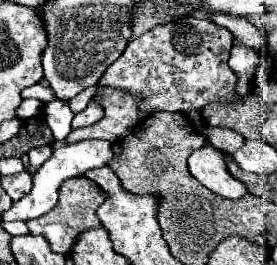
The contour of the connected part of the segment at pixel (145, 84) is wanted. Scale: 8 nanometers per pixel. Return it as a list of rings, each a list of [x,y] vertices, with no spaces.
[[[183,16],[171,20],[167,24],[155,26],[153,30],[145,32],[143,36],[131,40],[125,52],[117,58],[117,62],[103,74],[97,84],[97,92],[91,98],[89,106],[75,114],[73,128],[91,126],[95,120],[104,116],[101,108],[101,90],[103,88],[117,88],[129,90],[137,96],[137,106],[141,118],[147,118],[155,112],[187,112],[187,110],[201,110],[211,102],[233,102],[239,96],[235,94],[235,74],[227,66],[229,50],[233,46],[233,34],[211,22],[209,18],[195,18]]]

